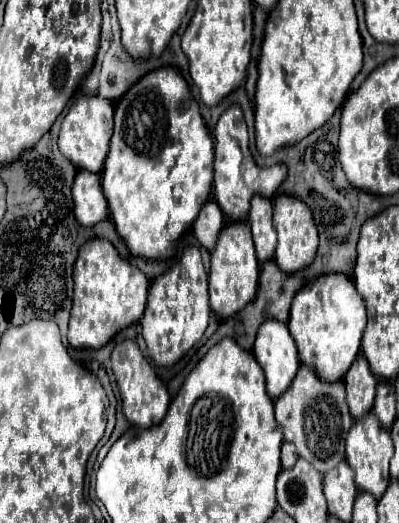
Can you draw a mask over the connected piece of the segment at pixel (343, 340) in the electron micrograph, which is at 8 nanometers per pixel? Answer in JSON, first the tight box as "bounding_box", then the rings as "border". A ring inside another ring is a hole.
{"bounding_box":[287,274,365,382],"border":[[[325,274],[299,290],[291,304],[287,326],[299,350],[301,364],[311,366],[325,382],[337,382],[359,356],[365,322],[365,302],[359,298],[349,276]]]}

